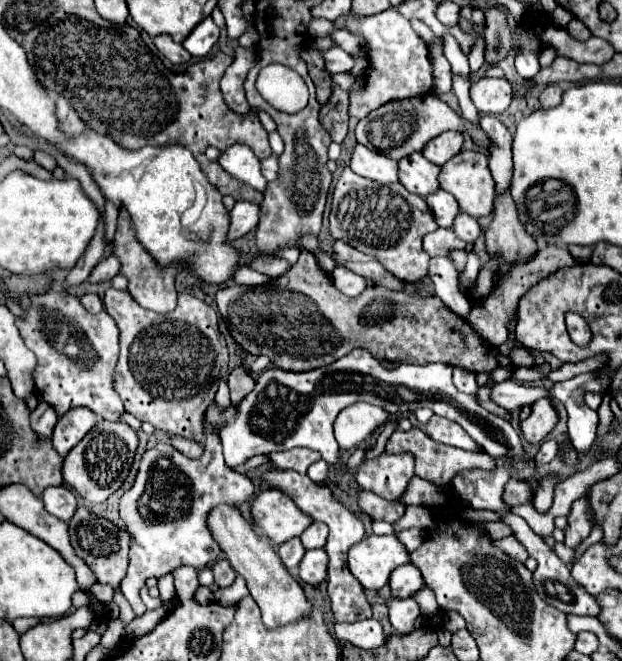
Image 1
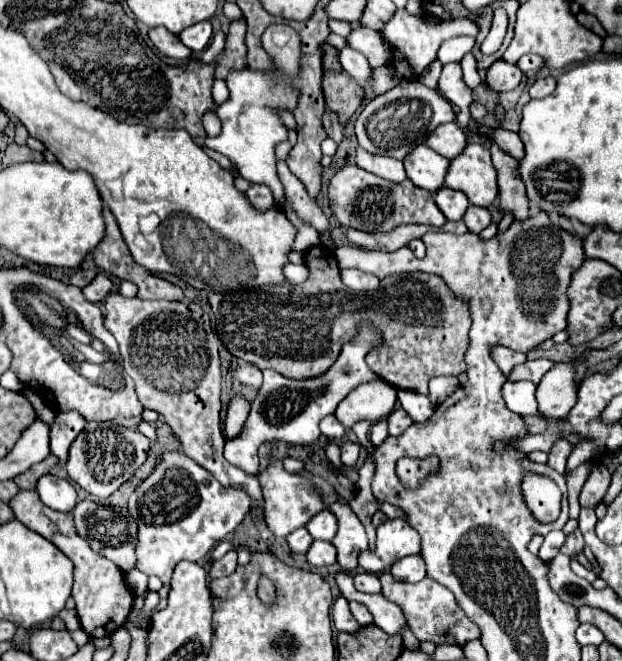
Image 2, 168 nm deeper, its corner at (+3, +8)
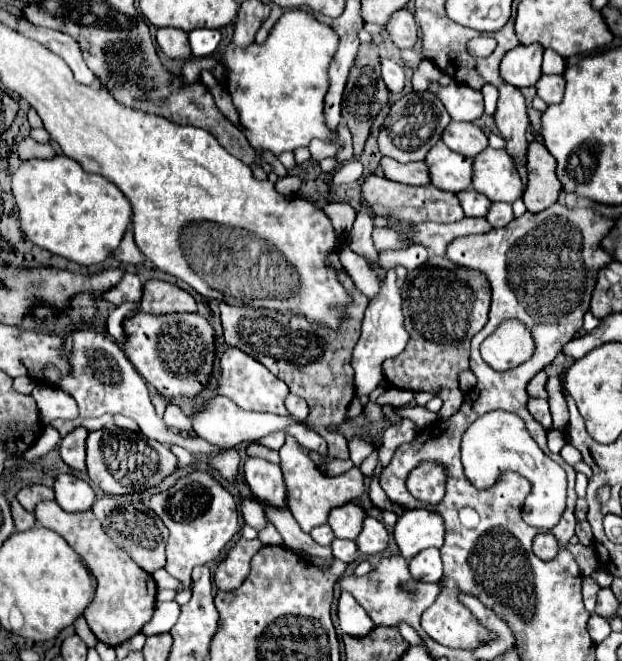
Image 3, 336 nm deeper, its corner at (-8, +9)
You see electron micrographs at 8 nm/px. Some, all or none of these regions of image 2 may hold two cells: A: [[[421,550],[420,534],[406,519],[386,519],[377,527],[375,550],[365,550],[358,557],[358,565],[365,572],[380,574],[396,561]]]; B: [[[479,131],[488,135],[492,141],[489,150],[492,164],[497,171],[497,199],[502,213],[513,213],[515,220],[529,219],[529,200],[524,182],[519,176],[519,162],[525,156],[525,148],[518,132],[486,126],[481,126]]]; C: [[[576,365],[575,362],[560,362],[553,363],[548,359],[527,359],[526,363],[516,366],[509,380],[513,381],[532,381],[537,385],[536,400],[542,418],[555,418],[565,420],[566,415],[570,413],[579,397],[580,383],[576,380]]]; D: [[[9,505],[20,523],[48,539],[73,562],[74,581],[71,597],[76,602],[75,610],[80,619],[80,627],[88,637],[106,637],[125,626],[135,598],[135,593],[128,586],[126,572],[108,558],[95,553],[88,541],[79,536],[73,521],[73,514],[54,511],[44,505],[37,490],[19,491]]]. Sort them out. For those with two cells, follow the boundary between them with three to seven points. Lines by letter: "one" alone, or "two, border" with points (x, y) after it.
A: one
B: two, border (492, 142), (494, 141), (518, 162)
C: two, border (555, 364), (541, 377), (537, 386)
D: one

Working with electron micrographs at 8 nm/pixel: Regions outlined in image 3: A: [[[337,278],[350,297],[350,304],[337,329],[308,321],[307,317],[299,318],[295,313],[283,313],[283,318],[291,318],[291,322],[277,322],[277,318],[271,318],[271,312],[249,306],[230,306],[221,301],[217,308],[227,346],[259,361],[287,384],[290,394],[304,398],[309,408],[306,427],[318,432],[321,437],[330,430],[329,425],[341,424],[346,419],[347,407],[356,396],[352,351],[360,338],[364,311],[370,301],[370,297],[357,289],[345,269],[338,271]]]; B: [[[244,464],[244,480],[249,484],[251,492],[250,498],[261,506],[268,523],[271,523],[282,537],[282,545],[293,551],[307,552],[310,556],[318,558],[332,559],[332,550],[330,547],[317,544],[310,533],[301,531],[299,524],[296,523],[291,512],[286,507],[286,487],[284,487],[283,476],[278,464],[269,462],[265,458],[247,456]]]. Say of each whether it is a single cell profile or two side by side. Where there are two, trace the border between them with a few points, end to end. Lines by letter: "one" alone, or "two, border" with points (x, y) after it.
A: one
B: two, border (251, 494), (264, 501), (285, 507)

